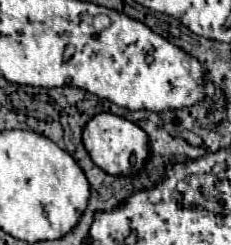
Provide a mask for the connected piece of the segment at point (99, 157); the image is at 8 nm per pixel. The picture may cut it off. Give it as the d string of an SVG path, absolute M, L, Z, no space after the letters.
M100 112L88 120L82 132L82 142L86 152L92 156L92 162L104 172L114 176L130 176L140 164L148 158L148 136L146 132L130 120L114 116L110 112Z

